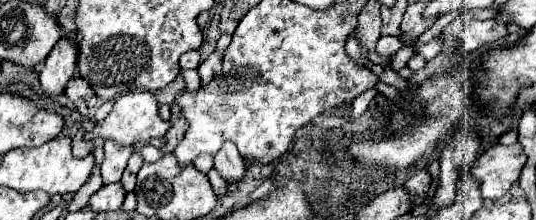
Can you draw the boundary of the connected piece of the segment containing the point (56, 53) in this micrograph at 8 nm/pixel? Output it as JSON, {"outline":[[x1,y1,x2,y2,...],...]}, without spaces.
{"outline":[[60,40,52,54,48,54,44,68,40,72,40,84,46,96,60,96,66,90,66,84,72,80,72,74,76,70,76,56,78,48,74,42]]}

